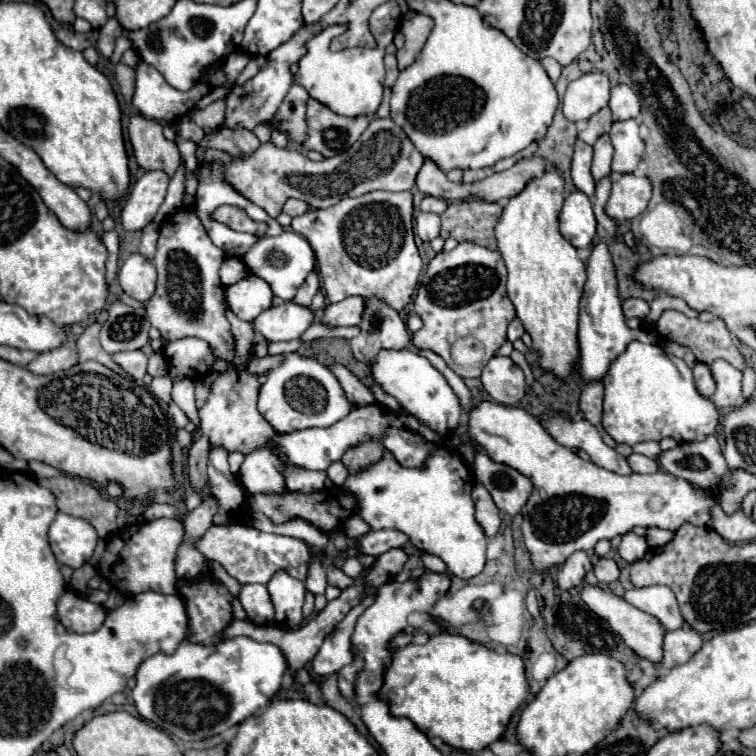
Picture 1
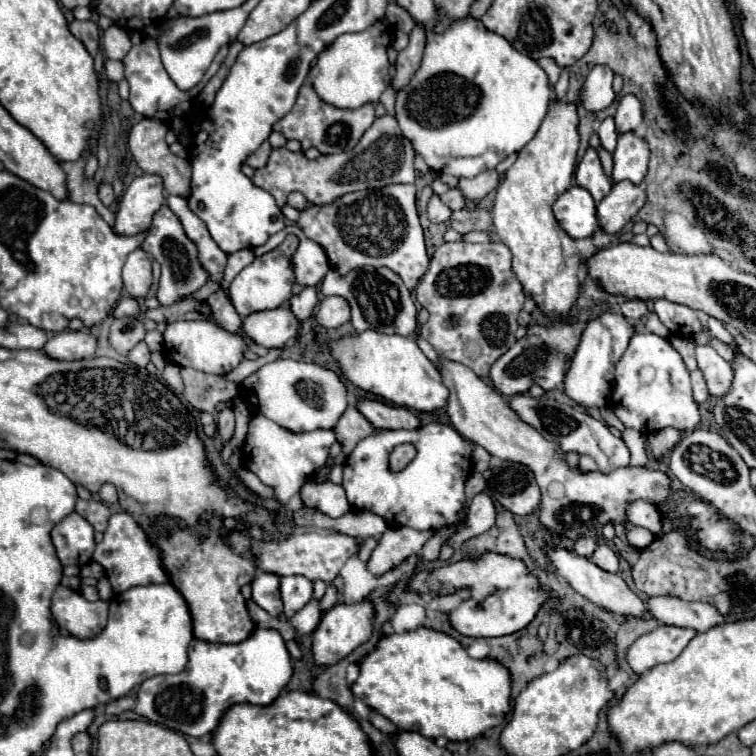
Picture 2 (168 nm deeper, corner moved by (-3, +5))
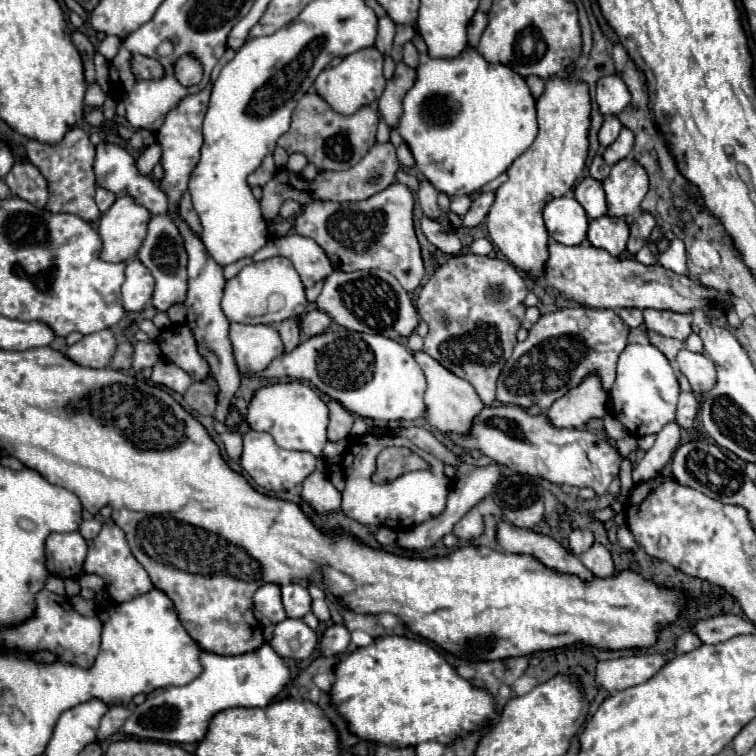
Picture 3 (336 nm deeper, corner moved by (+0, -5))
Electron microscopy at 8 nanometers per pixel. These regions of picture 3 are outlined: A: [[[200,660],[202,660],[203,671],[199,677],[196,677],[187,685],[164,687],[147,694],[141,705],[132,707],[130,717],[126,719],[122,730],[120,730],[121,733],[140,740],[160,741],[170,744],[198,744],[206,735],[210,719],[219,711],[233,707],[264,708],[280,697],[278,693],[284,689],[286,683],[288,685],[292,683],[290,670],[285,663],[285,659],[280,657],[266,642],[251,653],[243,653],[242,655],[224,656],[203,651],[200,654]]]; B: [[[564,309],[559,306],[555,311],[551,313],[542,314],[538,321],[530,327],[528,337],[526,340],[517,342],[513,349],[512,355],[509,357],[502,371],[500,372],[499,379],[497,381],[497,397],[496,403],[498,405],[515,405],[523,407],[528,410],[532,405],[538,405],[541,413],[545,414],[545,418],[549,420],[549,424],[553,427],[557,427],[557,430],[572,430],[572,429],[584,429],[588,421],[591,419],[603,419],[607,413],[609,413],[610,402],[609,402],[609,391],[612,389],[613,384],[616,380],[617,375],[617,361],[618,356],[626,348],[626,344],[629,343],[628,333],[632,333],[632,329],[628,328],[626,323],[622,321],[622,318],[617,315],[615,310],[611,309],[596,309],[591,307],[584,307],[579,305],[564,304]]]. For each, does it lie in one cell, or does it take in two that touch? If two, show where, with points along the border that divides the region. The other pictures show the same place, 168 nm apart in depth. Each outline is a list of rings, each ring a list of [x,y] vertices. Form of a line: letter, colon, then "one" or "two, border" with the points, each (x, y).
A: one
B: two, border (608, 392), (600, 385), (596, 376), (590, 374), (577, 386), (560, 396), (543, 412)

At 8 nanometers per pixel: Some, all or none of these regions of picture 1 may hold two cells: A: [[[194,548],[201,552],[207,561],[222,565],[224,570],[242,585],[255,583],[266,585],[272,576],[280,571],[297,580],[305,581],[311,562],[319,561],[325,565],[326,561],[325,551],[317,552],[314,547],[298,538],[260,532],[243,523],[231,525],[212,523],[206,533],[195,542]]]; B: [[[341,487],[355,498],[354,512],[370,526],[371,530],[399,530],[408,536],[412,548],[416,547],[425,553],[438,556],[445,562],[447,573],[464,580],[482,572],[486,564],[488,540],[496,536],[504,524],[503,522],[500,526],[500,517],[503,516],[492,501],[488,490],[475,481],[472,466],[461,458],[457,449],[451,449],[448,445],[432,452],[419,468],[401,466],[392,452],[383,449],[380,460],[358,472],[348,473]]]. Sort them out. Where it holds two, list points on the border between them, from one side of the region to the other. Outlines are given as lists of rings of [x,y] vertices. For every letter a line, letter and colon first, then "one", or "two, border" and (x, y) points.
A: one
B: two, border (476, 482), (470, 492), (474, 506), (474, 517), (488, 539)

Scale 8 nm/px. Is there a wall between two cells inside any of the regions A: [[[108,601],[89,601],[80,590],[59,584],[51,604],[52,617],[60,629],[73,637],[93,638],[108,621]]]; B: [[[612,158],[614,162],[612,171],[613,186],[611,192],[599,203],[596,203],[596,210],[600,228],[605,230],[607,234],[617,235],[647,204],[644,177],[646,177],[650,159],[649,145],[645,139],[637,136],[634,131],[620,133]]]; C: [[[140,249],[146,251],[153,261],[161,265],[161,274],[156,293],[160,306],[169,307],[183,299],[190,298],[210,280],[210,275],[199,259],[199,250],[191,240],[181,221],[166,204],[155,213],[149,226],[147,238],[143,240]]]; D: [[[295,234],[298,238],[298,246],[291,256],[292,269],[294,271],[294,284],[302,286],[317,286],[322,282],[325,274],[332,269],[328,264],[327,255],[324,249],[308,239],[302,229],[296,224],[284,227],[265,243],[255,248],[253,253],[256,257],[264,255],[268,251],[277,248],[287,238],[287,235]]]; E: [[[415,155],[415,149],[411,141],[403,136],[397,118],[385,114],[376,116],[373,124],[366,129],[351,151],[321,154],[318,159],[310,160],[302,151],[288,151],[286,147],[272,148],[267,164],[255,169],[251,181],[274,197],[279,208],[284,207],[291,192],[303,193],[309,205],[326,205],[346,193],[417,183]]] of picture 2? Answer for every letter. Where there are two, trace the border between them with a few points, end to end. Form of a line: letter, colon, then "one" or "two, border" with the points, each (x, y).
A: one
B: two, border (613, 182), (624, 179), (635, 183), (643, 182)
C: one
D: one
E: one

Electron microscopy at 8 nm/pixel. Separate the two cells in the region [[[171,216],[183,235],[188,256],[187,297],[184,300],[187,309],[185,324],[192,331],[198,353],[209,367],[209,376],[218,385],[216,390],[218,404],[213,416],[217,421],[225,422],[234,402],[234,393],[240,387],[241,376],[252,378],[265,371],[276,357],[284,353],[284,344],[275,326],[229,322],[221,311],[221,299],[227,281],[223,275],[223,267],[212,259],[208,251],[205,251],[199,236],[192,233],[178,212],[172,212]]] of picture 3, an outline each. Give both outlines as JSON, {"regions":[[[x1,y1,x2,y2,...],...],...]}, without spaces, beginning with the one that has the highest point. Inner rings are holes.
{"regions":[[[178,212,171,214,175,224,183,235,185,249,187,252,187,297,184,305,187,309,185,324,192,331,196,341,197,351,205,364,209,367,209,376,216,381,217,407,213,413,214,418,219,422,225,422,229,409,234,402,234,393,240,387,241,376,237,371,236,360,233,358,232,344,229,343,230,322,221,311,221,299,227,278,223,275,223,267,218,265,205,247,199,236,192,233,190,227,179,217]],[[230,322,229,343,232,344,237,371,240,372,240,376,247,378,252,378,256,374,265,371,276,357,284,353,282,338,276,331,275,326,271,325]]]}

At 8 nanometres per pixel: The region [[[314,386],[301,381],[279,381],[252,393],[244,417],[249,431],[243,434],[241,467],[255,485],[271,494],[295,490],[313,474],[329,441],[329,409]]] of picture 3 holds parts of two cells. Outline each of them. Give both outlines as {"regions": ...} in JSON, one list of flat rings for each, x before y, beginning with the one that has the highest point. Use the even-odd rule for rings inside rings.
{"regions":[[[279,381,270,384,252,393,244,419,249,429,272,435,276,445,282,449,306,451,322,459,324,446,329,441,329,409,319,394,314,386,301,381]],[[249,429,243,434,243,448,240,457,241,467,250,475,255,485,265,489,271,494,282,490,295,490,301,483,313,474,318,468,320,459,306,451,292,451,282,449,276,445,274,438,269,433]]]}

